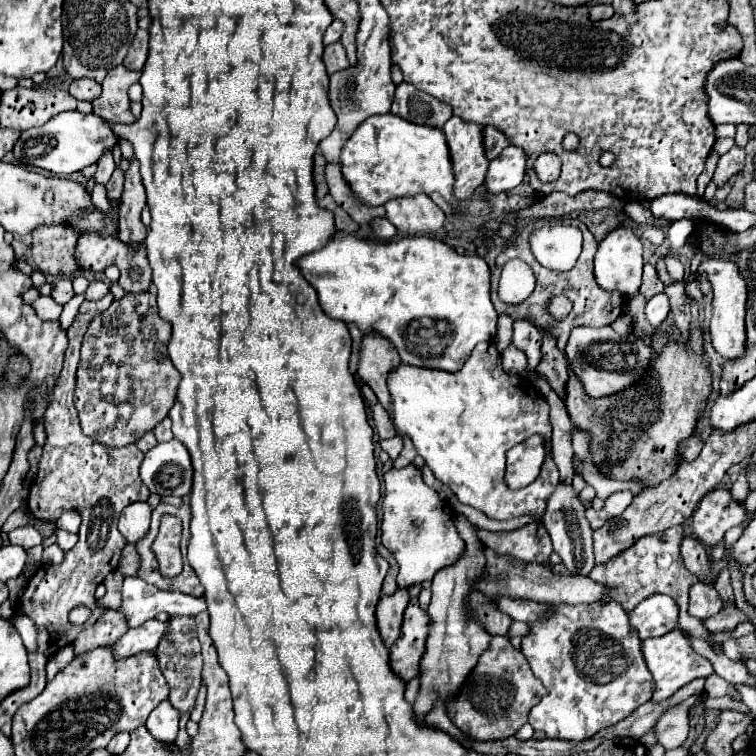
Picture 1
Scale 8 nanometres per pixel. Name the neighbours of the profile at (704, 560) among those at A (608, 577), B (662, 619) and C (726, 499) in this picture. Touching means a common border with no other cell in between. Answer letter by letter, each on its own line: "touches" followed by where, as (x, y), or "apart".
A: touches (684, 563)
B: apart
C: touches (700, 539)

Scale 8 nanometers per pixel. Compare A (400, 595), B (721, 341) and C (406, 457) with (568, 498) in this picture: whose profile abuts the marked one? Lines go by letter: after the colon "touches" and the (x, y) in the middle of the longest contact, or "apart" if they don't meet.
A: apart
B: apart
C: apart

